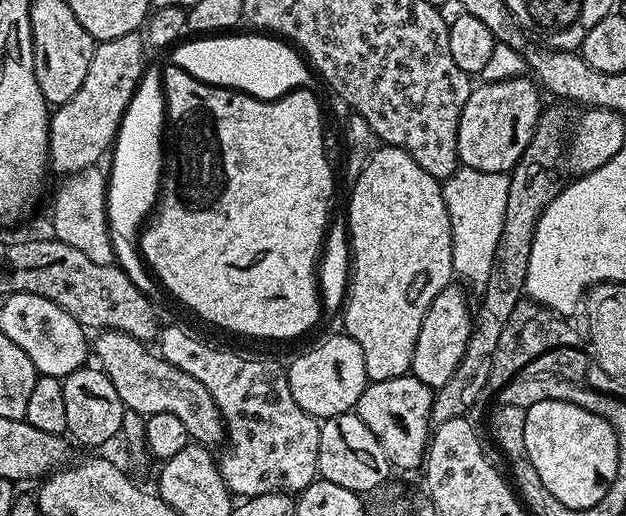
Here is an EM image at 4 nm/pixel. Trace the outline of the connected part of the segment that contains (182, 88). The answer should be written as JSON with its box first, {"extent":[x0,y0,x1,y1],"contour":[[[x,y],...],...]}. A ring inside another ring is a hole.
{"extent":[140,64,334,338],"contour":[[[170,64],[162,71],[162,85],[165,87],[166,111],[165,121],[168,123],[168,141],[164,146],[164,169],[161,172],[160,197],[157,199],[156,209],[153,211],[152,217],[145,223],[144,229],[140,234],[140,253],[147,267],[152,268],[152,274],[159,283],[162,282],[187,306],[190,310],[195,310],[202,318],[207,318],[210,322],[215,322],[218,326],[223,326],[226,330],[231,330],[234,334],[247,334],[250,338],[298,338],[305,330],[310,330],[318,322],[318,314],[320,315],[320,297],[318,284],[318,271],[316,267],[319,265],[320,255],[323,249],[323,241],[325,239],[328,227],[328,219],[331,217],[330,197],[334,194],[334,173],[328,162],[326,155],[328,143],[322,135],[322,106],[318,103],[318,98],[313,94],[310,88],[296,89],[281,98],[273,98],[266,101],[260,98],[254,98],[250,94],[242,93],[239,90],[230,89],[224,86],[213,86],[204,83],[199,79],[189,75],[188,72],[182,71],[180,67]]]}

